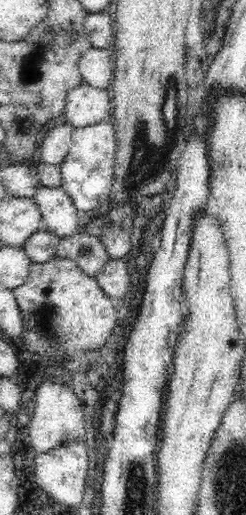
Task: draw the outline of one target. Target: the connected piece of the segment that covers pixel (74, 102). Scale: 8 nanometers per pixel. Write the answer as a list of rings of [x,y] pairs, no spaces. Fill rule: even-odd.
[[[83,83],[69,92],[64,119],[73,128],[83,128],[108,119],[111,103],[106,89]]]

